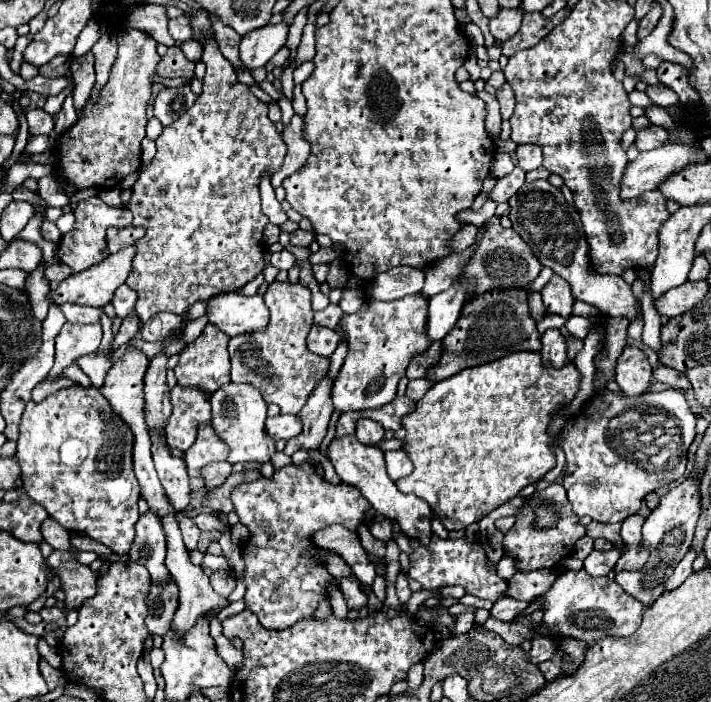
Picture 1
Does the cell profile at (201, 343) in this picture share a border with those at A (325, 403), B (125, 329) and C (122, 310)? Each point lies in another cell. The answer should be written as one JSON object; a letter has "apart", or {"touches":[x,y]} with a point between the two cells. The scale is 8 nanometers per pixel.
{"A":"apart","B":"apart","C":"apart"}

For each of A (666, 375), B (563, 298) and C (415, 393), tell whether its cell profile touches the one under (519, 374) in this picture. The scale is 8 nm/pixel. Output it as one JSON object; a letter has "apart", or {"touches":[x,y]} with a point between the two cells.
{"A":"apart","B":"apart","C":{"touches":[425,393]}}

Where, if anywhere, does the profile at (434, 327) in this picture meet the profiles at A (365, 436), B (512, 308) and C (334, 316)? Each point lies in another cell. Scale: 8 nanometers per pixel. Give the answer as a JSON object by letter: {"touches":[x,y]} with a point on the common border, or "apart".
{"A":"apart","B":{"touches":[457,318]},"C":"apart"}

